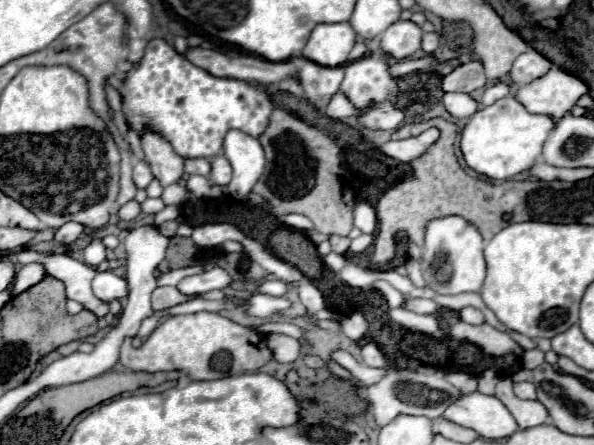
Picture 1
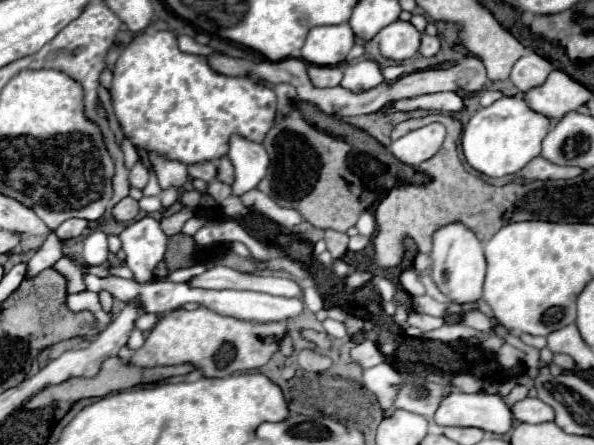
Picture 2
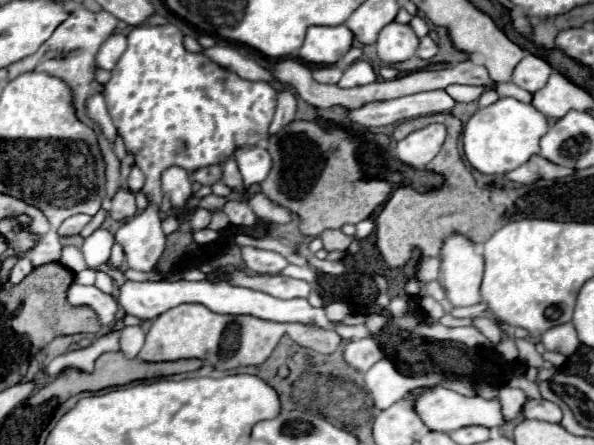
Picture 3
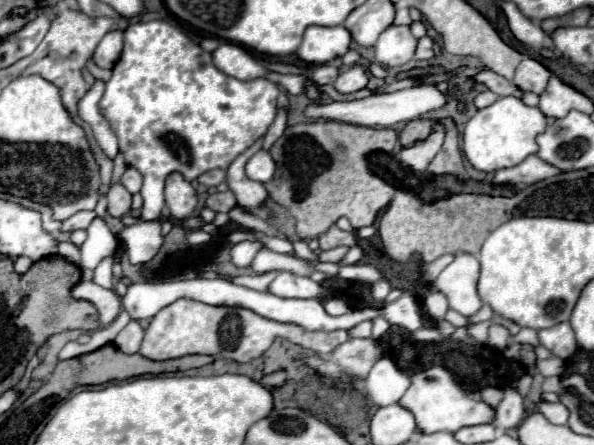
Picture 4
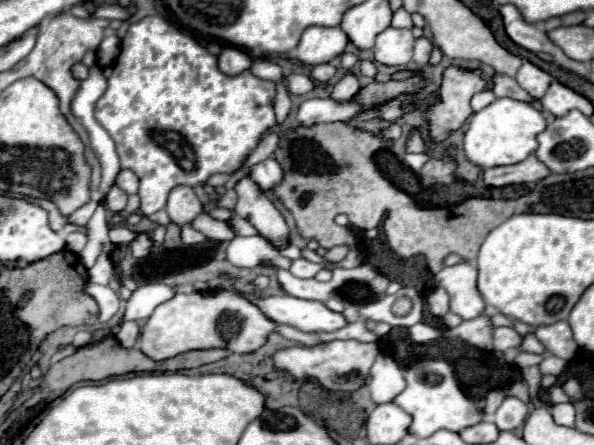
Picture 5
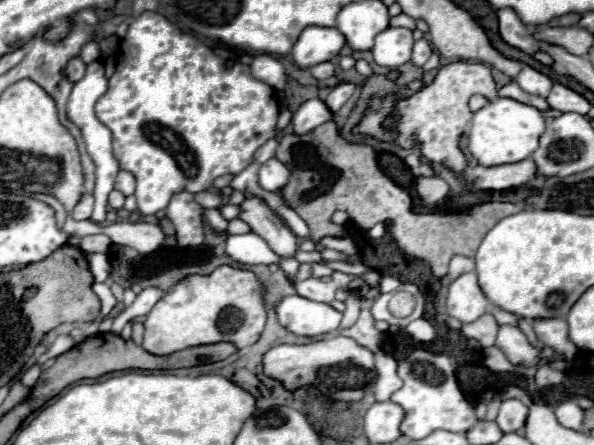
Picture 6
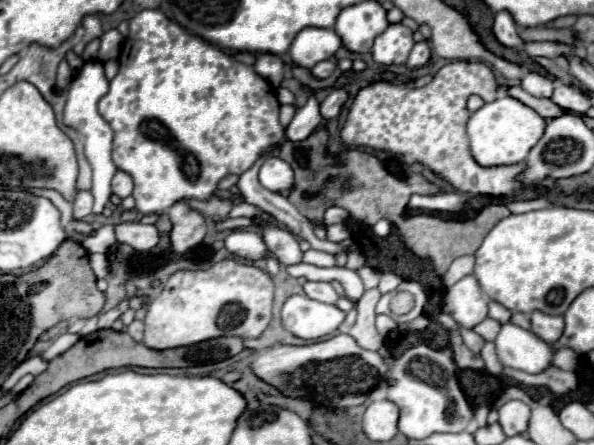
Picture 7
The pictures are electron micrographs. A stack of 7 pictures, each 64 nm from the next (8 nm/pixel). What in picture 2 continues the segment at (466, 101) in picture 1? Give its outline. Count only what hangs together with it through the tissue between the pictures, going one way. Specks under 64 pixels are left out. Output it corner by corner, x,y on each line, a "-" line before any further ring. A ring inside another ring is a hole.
458,90
456,92
440,92
440,94
424,94
424,96
416,96
416,98
398,100
394,104
394,110
408,112
414,108
426,108
426,110
440,110
440,112
456,114
456,112
462,112
466,108
466,99
475,93

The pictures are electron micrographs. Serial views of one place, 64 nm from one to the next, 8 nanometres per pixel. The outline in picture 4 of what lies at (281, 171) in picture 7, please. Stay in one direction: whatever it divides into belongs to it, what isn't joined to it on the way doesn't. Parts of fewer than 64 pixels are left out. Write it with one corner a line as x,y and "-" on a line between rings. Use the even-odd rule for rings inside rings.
260,150
256,152
248,162
246,162
246,176
250,180
256,180
256,182
268,182
272,176
274,176
274,170
276,170
276,164
270,156
270,152
266,150

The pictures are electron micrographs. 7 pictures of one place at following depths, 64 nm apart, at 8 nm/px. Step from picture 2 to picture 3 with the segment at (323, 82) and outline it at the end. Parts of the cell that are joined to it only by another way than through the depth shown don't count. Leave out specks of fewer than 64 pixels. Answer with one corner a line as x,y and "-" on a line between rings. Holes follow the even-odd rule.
314,66
312,78
320,84
338,84
342,70
338,66

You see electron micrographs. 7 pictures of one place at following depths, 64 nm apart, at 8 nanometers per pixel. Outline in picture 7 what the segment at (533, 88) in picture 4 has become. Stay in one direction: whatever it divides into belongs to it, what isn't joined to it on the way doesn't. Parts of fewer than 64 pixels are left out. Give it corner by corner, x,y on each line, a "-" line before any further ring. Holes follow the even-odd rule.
530,72
526,74
522,80
520,80
520,86
530,92
532,96
538,96
538,98
550,98
552,96
552,90
554,90
554,84
550,78
546,76
540,76
536,72

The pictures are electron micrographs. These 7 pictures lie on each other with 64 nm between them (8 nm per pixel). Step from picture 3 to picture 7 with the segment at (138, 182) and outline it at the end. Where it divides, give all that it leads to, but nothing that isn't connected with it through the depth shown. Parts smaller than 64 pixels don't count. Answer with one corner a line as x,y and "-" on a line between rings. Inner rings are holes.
118,170
116,176
112,178
112,192
118,194
120,198
126,198
126,196
132,194
132,190
134,190
134,180
132,180
132,176
128,176
126,172

